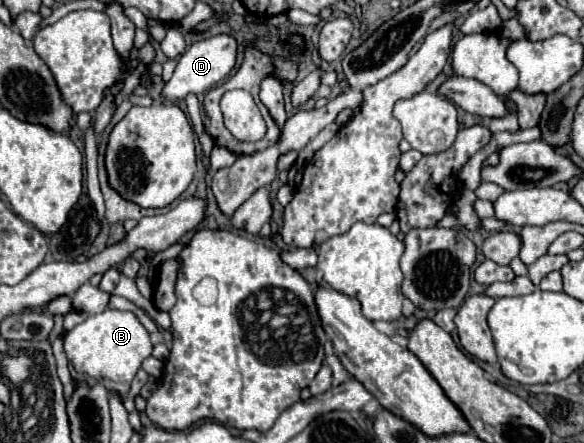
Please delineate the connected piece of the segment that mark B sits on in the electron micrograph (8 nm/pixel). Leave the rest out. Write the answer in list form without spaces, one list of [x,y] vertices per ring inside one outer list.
[[[105,309],[97,315],[89,315],[65,335],[63,343],[71,375],[77,375],[77,379],[89,379],[89,383],[105,383],[107,389],[113,389],[119,395],[129,391],[143,359],[147,359],[153,351],[149,331],[141,325],[137,315],[133,311],[119,309]]]

